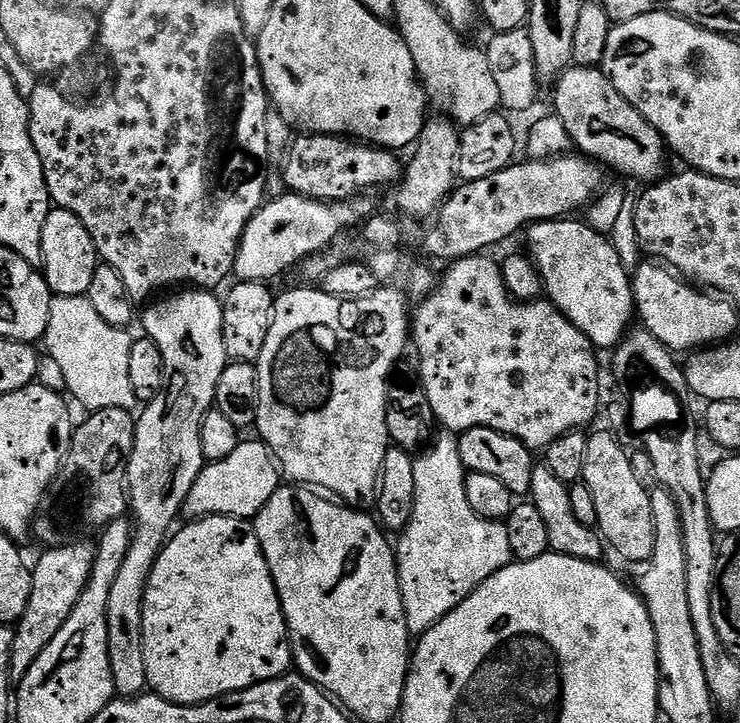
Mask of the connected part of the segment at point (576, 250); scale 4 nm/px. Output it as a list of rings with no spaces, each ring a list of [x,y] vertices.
[[[561,218],[559,220],[542,220],[539,224],[527,229],[527,255],[531,256],[540,277],[544,283],[547,299],[555,308],[559,308],[597,350],[615,349],[621,344],[633,327],[632,318],[637,311],[636,300],[633,296],[633,277],[623,268],[622,261],[615,250],[611,239],[605,233],[596,232],[587,222],[579,224],[576,218]]]

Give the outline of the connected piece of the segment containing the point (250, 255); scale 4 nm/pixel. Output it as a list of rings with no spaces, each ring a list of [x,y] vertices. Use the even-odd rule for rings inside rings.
[[[285,194],[276,199],[269,199],[264,207],[259,208],[254,218],[246,226],[246,230],[240,239],[240,248],[236,251],[236,266],[234,276],[237,281],[258,280],[261,282],[272,282],[275,276],[283,272],[295,269],[308,256],[317,255],[333,247],[332,243],[343,234],[347,228],[359,229],[361,225],[377,215],[378,208],[371,200],[371,195],[361,194],[352,196],[348,200],[334,200],[325,202],[323,200],[311,200],[305,196]]]

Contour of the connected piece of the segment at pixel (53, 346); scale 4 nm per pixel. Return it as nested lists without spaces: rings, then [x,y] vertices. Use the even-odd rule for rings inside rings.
[[[55,296],[51,302],[50,321],[42,342],[47,348],[47,355],[52,356],[61,367],[69,395],[73,395],[82,405],[88,407],[89,411],[114,408],[133,411],[138,401],[130,386],[130,350],[134,338],[129,334],[127,329],[110,326],[103,321],[87,296]]]

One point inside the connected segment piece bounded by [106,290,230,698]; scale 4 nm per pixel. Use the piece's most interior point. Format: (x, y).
(167, 457)

